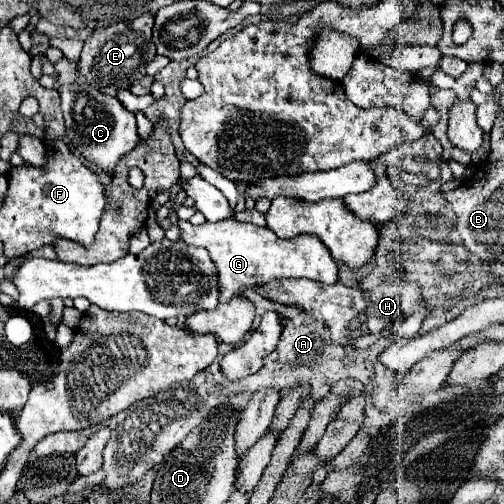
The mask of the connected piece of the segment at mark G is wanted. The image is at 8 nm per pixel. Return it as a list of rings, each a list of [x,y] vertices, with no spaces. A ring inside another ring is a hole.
[[[228,218],[224,222],[204,222],[200,226],[180,220],[178,226],[180,240],[186,246],[206,248],[210,252],[212,262],[218,270],[222,302],[240,294],[246,286],[264,284],[274,278],[312,278],[320,280],[326,286],[338,282],[338,266],[332,260],[330,250],[324,246],[324,242],[320,242],[320,238],[314,238],[314,234],[298,234],[294,238],[284,240],[268,228],[238,222],[236,218]]]

